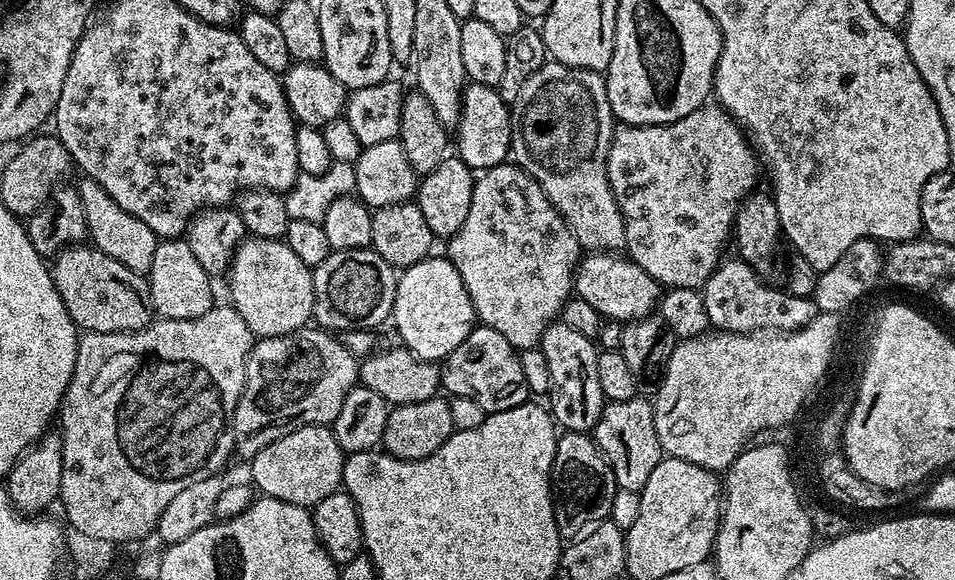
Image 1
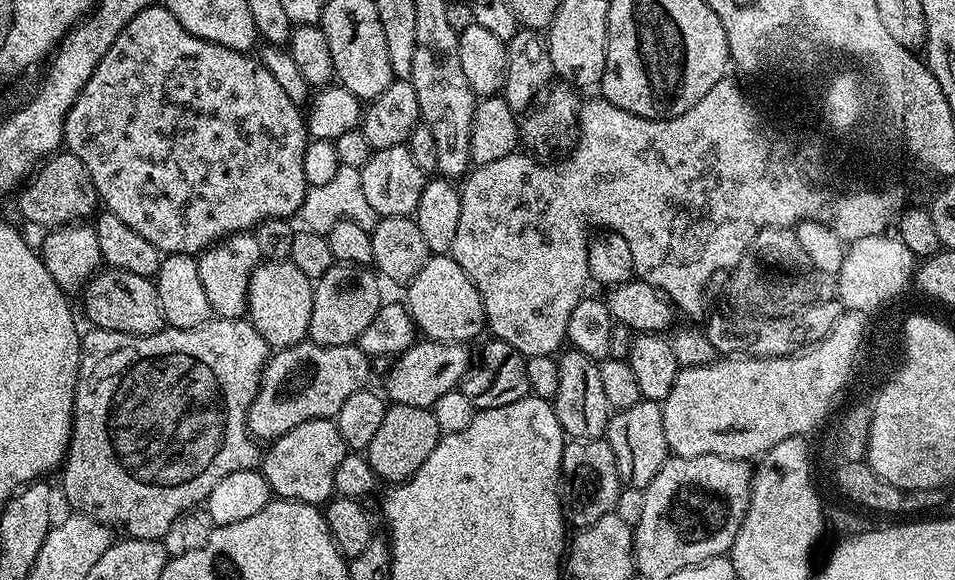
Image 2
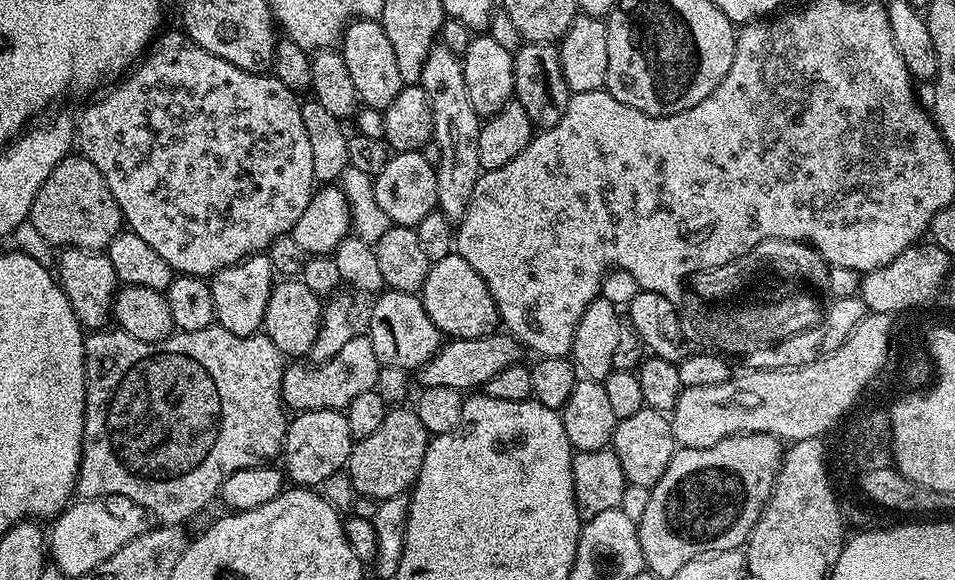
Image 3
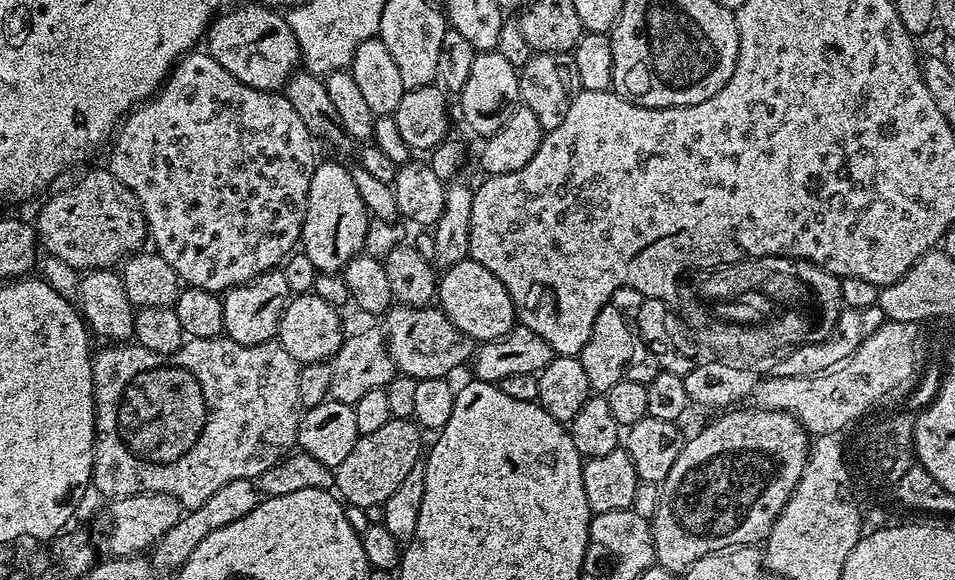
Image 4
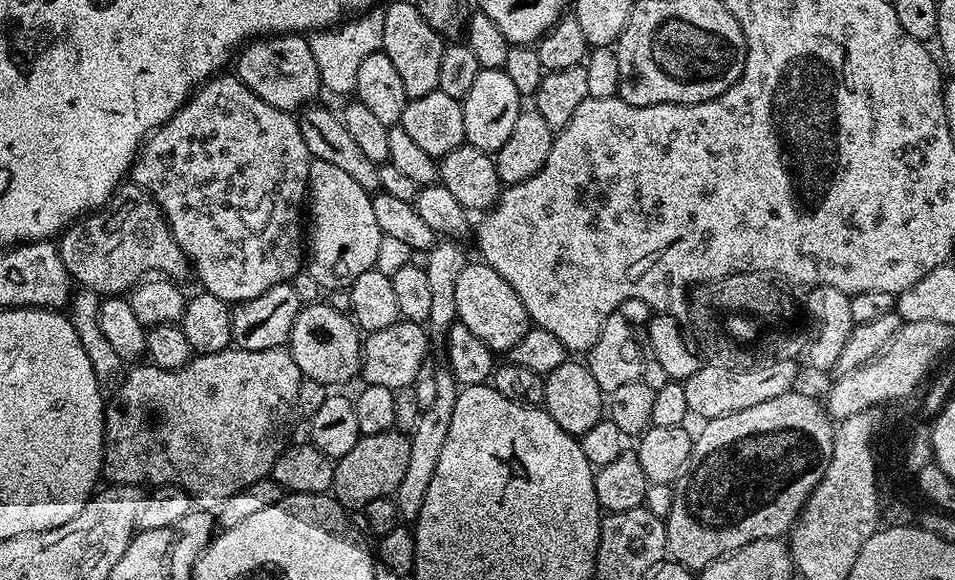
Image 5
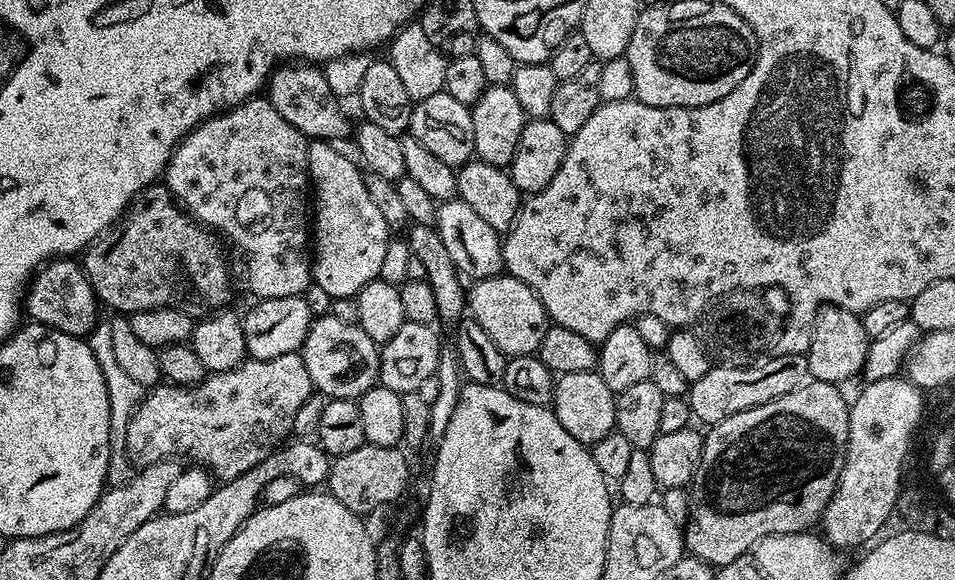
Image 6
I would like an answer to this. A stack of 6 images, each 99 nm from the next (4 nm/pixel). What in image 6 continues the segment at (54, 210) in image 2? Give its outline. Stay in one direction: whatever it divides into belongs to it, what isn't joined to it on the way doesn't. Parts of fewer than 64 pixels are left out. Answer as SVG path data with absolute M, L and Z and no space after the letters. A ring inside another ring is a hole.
M157 182L148 184L140 191L131 202L130 207L125 211L122 222L112 225L111 229L99 236L84 249L82 253L82 267L88 276L90 286L96 292L96 299L101 305L109 304L116 311L116 314L131 314L142 310L154 310L155 308L173 308L182 310L187 316L203 318L213 310L220 310L225 307L228 300L228 276L224 273L224 264L220 261L221 241L205 225L189 218L182 211L181 205L170 195L167 184Z

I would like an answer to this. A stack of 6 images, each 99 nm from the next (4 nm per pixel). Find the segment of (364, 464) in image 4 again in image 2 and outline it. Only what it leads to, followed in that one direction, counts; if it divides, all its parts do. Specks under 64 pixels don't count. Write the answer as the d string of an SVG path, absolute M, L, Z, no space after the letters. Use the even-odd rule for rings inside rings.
M389 403L382 423L366 450L366 459L373 477L380 479L381 476L382 479L389 480L387 483L392 486L409 480L418 466L422 466L422 462L434 454L434 446L438 446L441 435L431 408Z

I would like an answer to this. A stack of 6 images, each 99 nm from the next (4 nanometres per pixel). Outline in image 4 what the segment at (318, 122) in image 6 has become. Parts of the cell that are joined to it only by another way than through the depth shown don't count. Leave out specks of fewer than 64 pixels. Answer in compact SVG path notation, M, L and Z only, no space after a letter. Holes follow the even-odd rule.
M267 3L240 4L219 13L208 26L206 51L238 82L254 86L254 90L275 92L283 89L292 73L301 67L298 40L291 32L287 19Z

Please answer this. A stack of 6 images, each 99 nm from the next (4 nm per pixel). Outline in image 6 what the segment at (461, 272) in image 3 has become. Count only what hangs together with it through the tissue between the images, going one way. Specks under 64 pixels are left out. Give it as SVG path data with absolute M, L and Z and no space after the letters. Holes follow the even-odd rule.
M501 274L475 281L471 286L473 288L469 287L466 292L467 311L470 313L471 319L476 320L478 326L482 326L482 330L486 330L486 334L490 334L490 342L494 342L494 346L498 346L498 350L502 350L505 357L530 356L539 353L542 338L546 338L546 330L550 326L550 321L546 314L546 306L542 306L538 294L534 294L534 290L530 290L530 286L526 286L526 282L507 274Z

